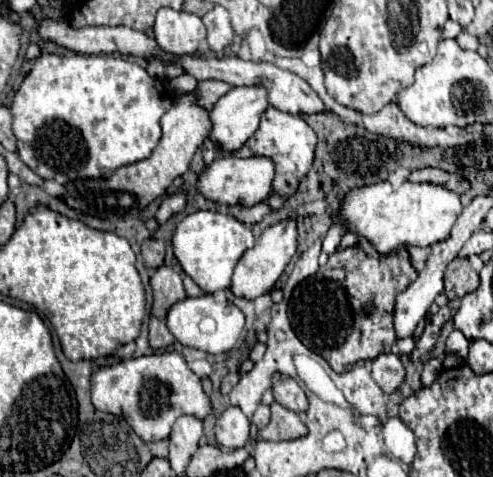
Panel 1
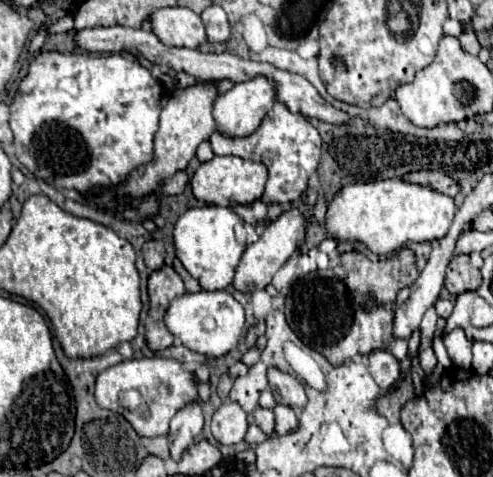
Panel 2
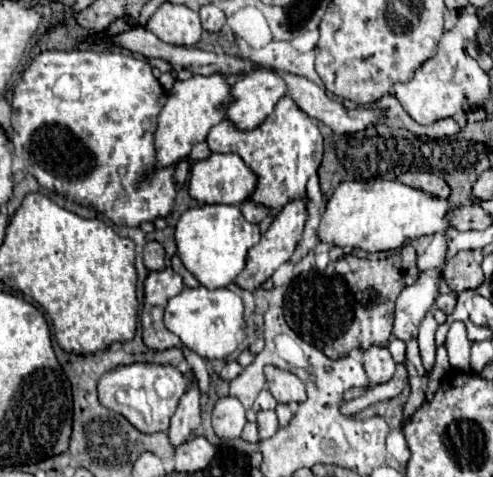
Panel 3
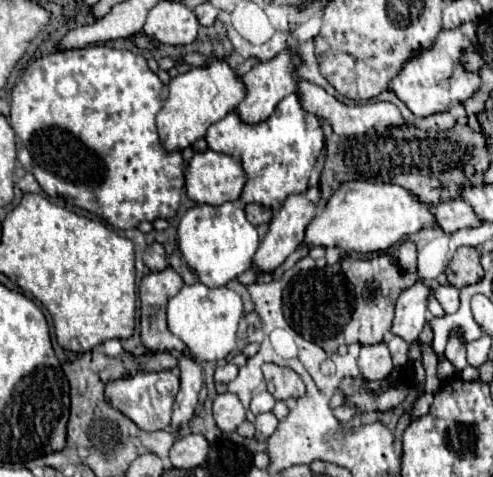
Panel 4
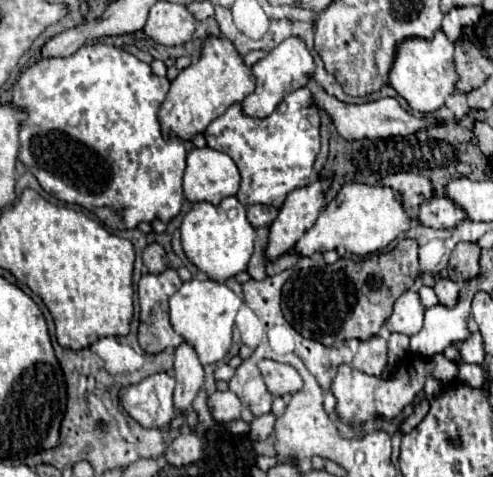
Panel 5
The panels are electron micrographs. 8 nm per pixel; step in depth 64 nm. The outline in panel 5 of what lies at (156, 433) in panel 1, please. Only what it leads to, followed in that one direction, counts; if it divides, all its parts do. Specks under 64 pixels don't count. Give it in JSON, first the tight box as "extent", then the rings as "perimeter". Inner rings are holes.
{"extent":[120,372,174,428],"perimeter":[[[166,372],[152,374],[140,384],[120,392],[126,412],[144,428],[164,428],[174,418],[174,378]]]}

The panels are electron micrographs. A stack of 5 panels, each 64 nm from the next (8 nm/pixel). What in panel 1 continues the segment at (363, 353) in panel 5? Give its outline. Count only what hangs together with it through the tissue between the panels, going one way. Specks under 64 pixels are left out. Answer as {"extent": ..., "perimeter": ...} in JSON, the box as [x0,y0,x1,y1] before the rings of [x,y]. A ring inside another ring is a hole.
{"extent":[372,354,404,394],"perimeter":[[[380,354],[372,360],[372,378],[384,394],[392,394],[404,380],[404,364],[396,354]]]}

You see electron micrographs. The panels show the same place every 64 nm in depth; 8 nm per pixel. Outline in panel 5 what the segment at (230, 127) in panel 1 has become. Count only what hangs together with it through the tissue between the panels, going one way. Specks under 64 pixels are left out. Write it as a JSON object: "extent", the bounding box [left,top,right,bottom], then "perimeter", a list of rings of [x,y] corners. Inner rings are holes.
{"extent":[242,36,316,118],"perimeter":[[[290,36],[288,40],[278,44],[272,52],[268,52],[262,60],[258,60],[252,66],[252,72],[256,76],[256,88],[242,102],[244,112],[252,118],[264,118],[264,116],[272,114],[286,94],[290,94],[310,82],[314,70],[316,70],[316,64],[314,64],[314,58],[308,52],[304,40],[298,36]]]}

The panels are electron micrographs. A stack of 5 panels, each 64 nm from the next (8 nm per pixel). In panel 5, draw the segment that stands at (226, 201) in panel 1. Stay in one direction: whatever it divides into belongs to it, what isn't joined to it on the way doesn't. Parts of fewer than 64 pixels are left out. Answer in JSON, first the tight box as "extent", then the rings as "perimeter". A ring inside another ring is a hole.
{"extent":[184,148,240,204],"perimeter":[[[192,148],[186,154],[186,170],[184,170],[184,198],[188,202],[210,202],[210,204],[220,204],[222,198],[226,196],[236,196],[238,188],[240,188],[240,172],[238,166],[234,164],[234,160],[224,154],[224,152],[216,152],[214,148]]]}

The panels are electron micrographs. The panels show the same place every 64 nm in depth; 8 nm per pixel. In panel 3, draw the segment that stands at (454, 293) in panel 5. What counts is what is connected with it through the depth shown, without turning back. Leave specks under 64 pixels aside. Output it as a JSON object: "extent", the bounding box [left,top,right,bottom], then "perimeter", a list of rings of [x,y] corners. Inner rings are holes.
{"extent":[436,292,456,314],"perimeter":[[[454,292],[438,294],[438,298],[436,298],[436,306],[438,306],[442,312],[452,314],[452,312],[454,312],[454,306],[456,306],[456,294],[454,294]]]}

